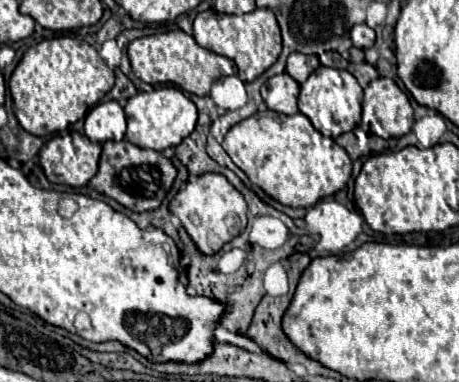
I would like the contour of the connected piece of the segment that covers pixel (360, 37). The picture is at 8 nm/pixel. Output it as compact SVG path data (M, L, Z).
M357 24L351 30L351 42L357 48L369 48L375 42L375 32L367 24Z

